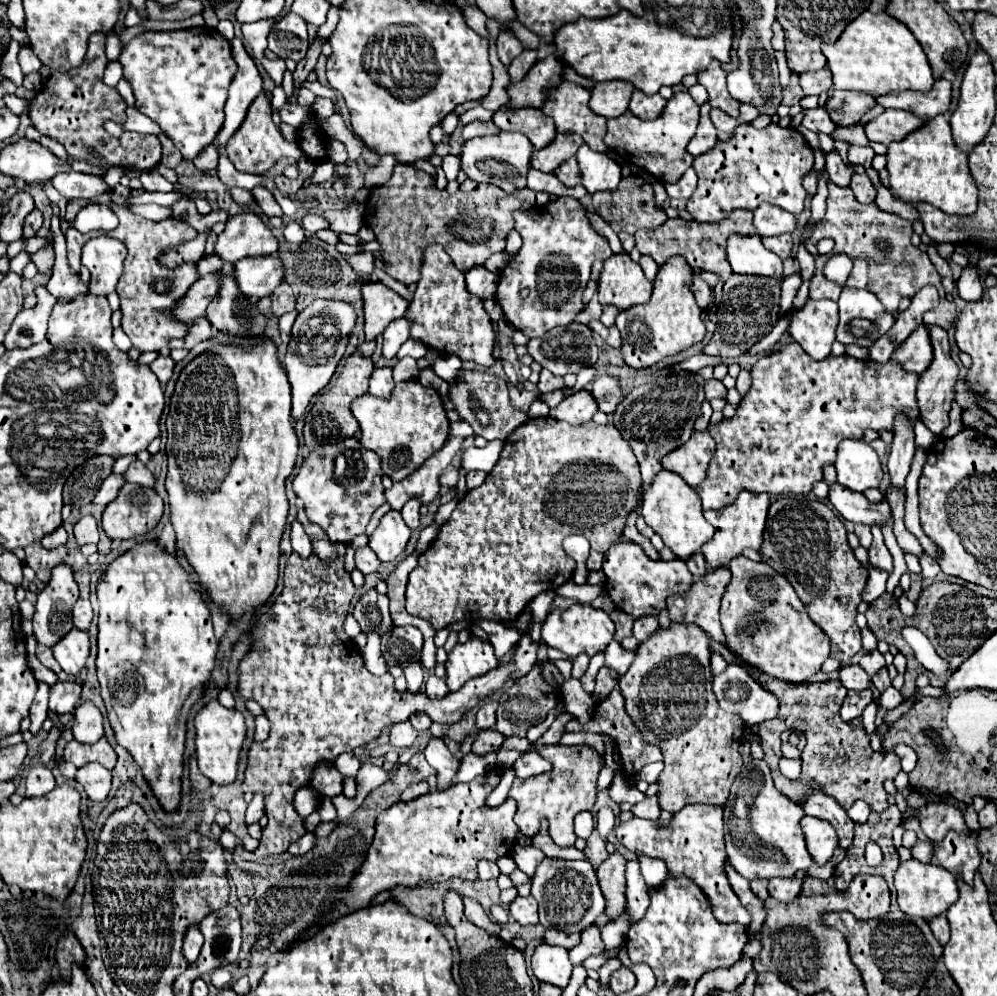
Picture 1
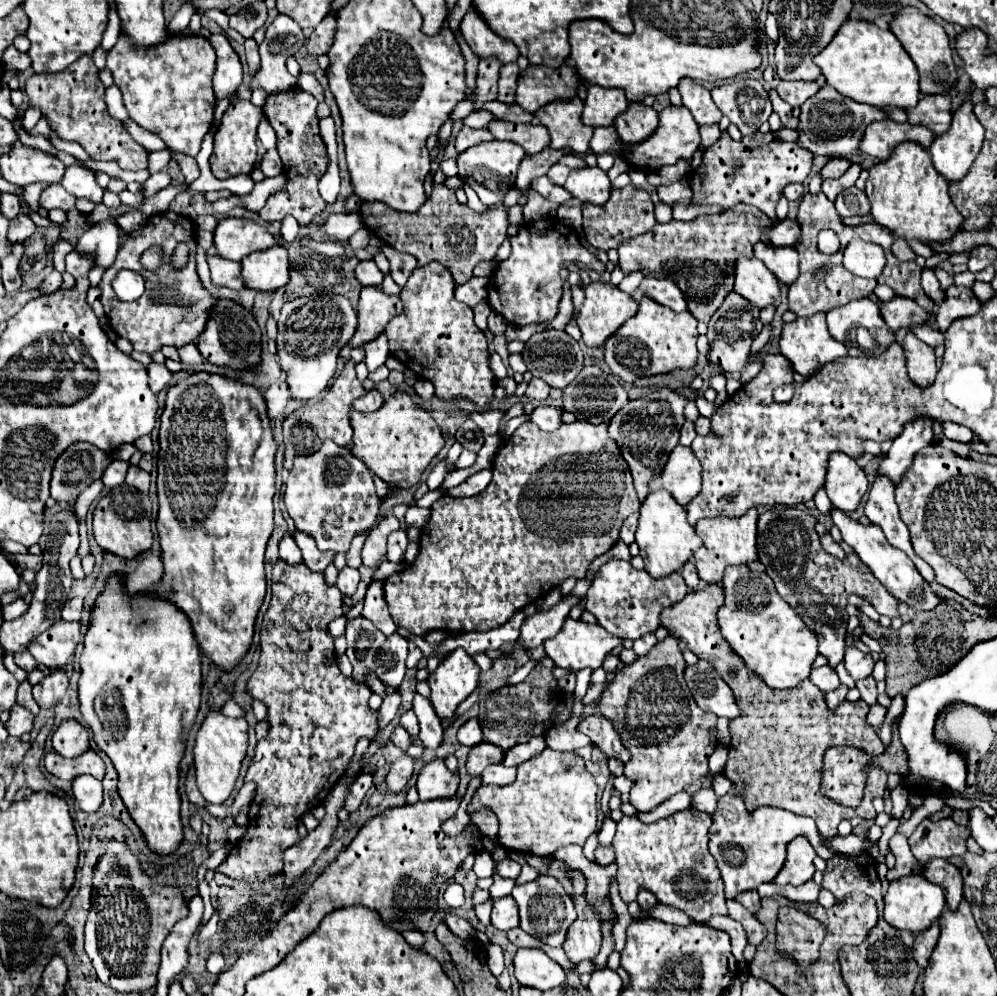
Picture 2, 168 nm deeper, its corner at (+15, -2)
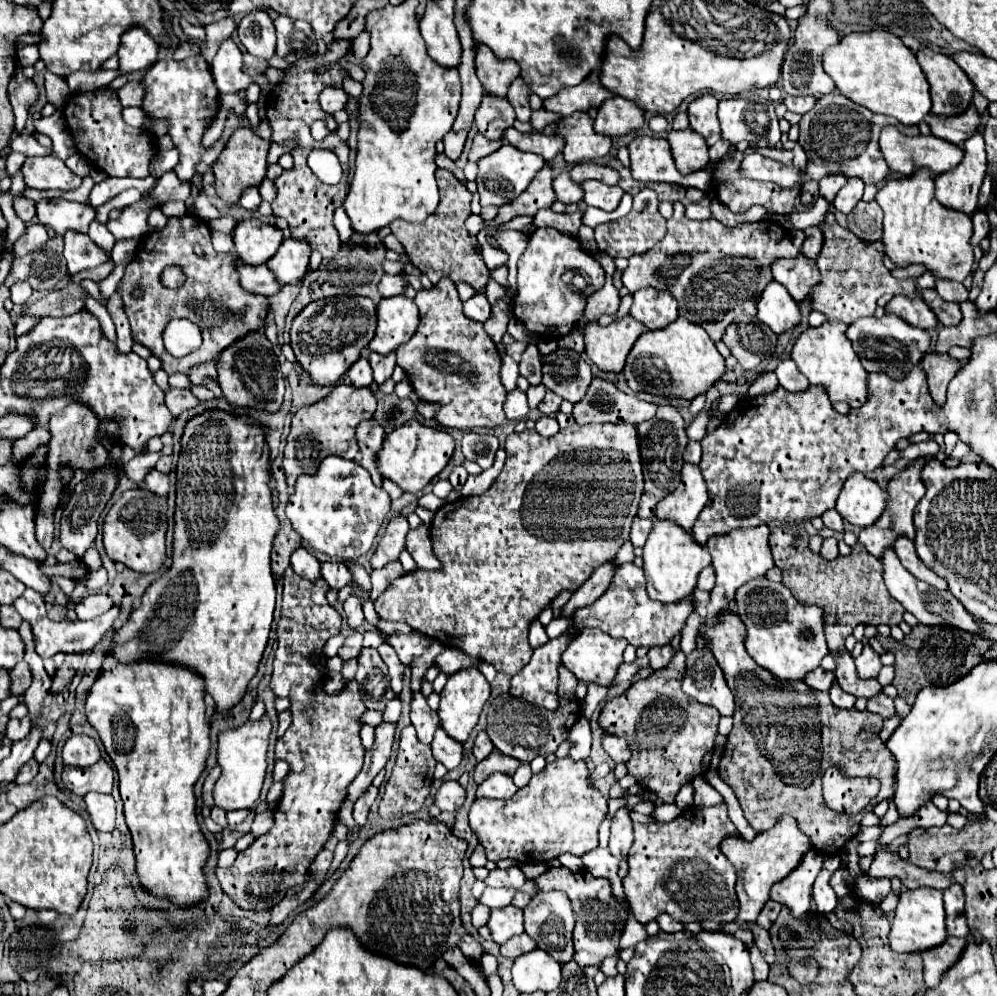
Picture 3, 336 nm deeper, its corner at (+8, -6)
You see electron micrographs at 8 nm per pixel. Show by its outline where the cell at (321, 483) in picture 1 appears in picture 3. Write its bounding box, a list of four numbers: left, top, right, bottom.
[287,456,391,562]

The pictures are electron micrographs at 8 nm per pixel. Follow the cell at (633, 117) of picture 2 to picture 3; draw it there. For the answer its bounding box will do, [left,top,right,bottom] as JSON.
[629,136,711,190]

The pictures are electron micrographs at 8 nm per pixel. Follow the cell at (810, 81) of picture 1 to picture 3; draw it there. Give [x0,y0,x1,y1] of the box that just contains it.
[783,96,817,114]

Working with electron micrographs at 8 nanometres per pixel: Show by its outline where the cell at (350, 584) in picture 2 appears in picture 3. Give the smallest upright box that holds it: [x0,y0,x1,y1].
[343,594,363,628]

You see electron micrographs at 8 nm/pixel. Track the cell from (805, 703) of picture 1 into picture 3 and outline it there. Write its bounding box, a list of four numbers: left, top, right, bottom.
[697,612,895,854]

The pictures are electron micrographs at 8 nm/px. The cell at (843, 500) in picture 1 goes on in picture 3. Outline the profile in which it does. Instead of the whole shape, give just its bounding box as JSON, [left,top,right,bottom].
[879,548,981,634]

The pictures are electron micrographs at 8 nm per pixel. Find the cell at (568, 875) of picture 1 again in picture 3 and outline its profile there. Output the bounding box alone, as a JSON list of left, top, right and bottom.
[523,892,575,964]

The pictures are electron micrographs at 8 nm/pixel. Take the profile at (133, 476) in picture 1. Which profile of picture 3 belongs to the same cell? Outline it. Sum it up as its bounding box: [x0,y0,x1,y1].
[143,470,169,494]

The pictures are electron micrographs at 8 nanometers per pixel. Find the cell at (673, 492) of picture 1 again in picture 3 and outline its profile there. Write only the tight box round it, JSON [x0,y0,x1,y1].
[643,520,711,602]

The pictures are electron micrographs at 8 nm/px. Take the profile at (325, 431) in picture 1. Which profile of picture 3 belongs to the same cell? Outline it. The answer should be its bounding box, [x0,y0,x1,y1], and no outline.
[283,384,377,484]

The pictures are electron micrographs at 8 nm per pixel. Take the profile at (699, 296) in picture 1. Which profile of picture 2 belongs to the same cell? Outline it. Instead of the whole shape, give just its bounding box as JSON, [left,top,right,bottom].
[632,278,686,312]

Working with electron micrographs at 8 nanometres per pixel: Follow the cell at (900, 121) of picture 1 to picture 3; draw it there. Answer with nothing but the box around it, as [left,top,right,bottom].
[879,126,963,176]

